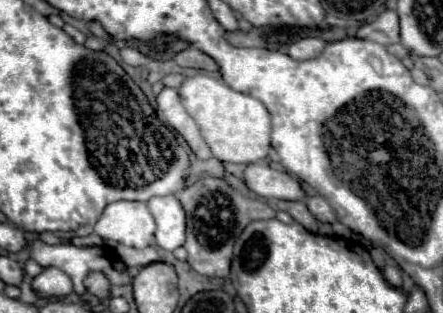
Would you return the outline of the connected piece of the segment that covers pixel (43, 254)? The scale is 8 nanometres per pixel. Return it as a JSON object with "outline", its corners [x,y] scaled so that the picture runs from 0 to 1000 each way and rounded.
{"outline":[[[77,770],[72,776],[72,827],[81,840],[90,840],[95,853],[131,853],[140,859],[144,872],[153,872],[167,898],[167,930],[176,942],[190,942],[194,930],[194,911],[190,911],[190,891],[203,879],[203,872],[235,872],[244,885],[244,898],[253,911],[284,911],[293,904],[293,885],[284,879],[284,853],[280,840],[266,827],[266,815],[248,796],[248,789],[172,789],[163,776],[135,776],[135,783],[104,783],[99,770]]]}

